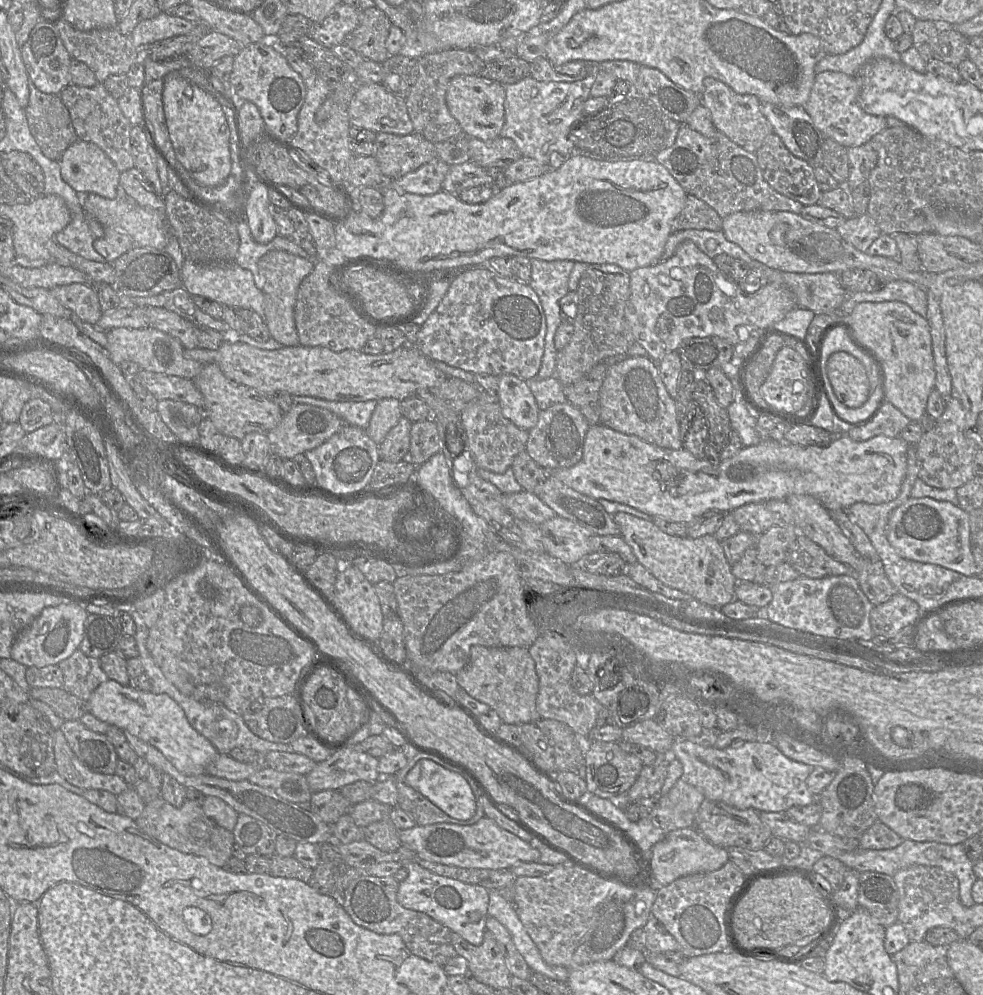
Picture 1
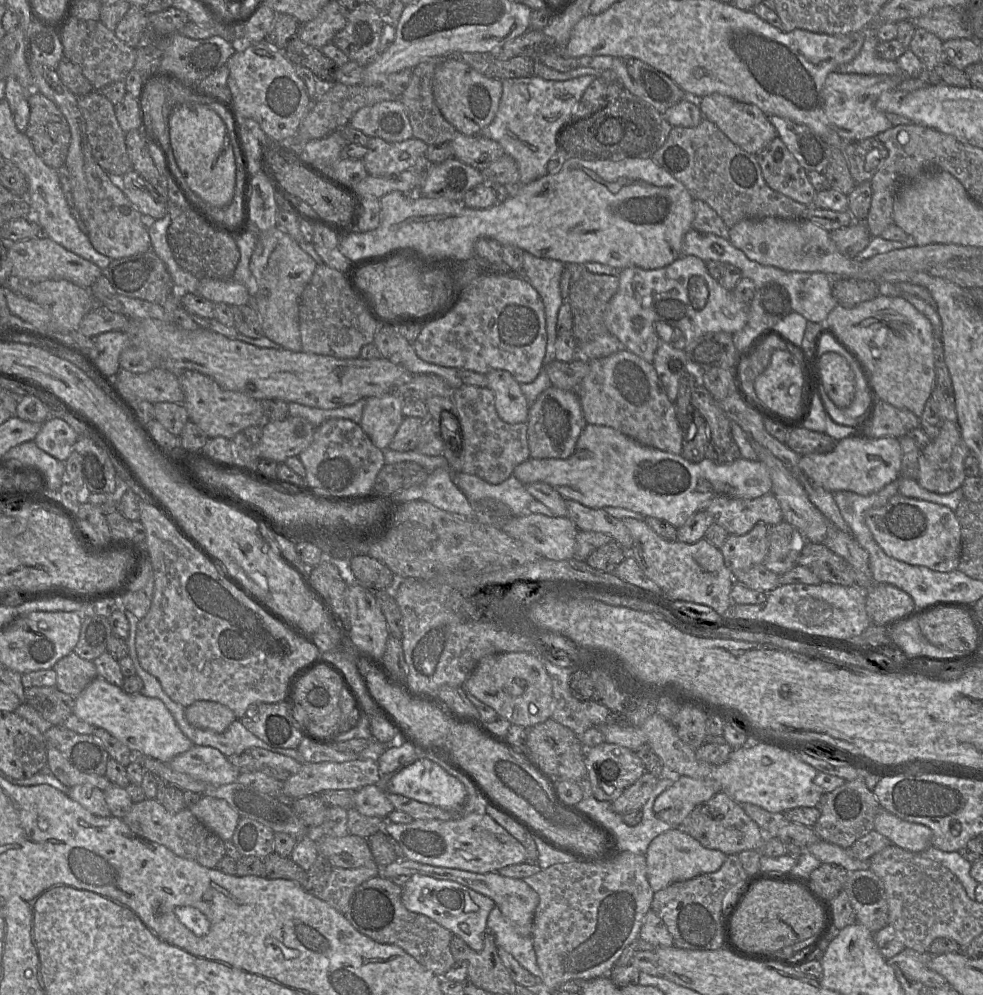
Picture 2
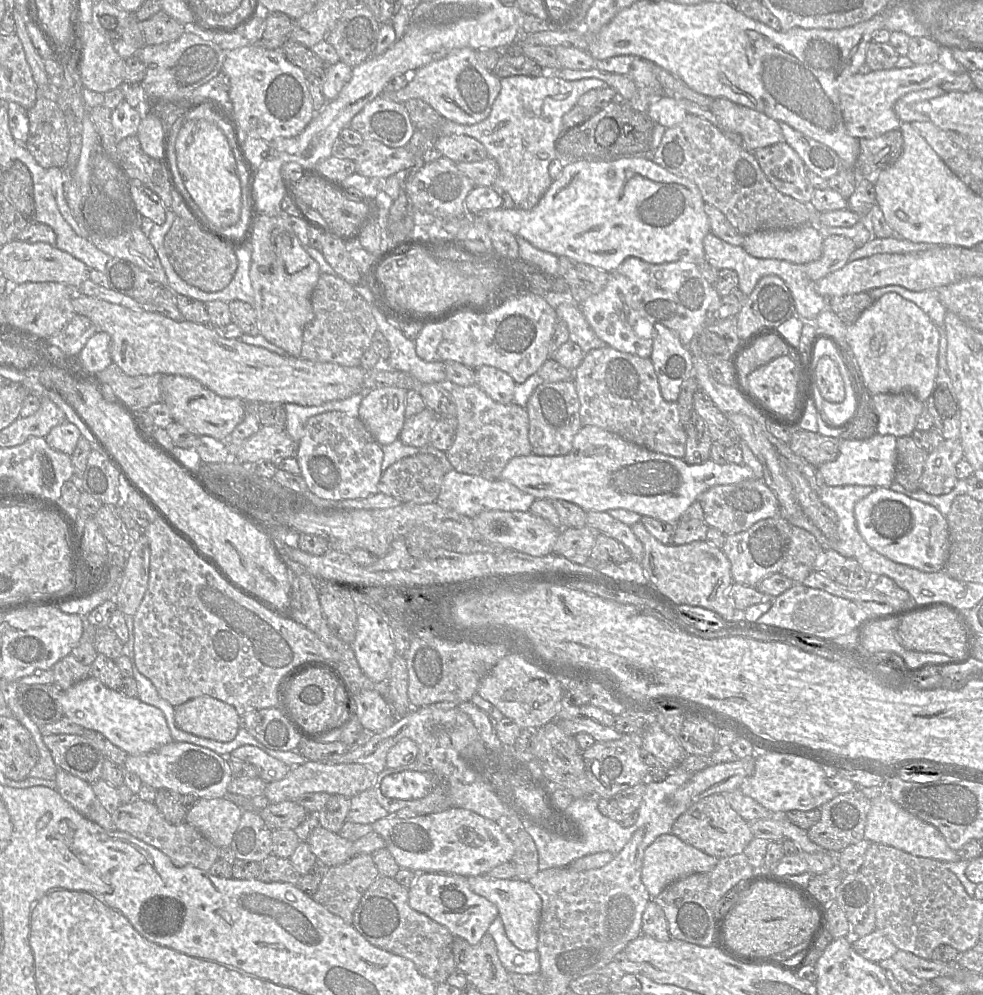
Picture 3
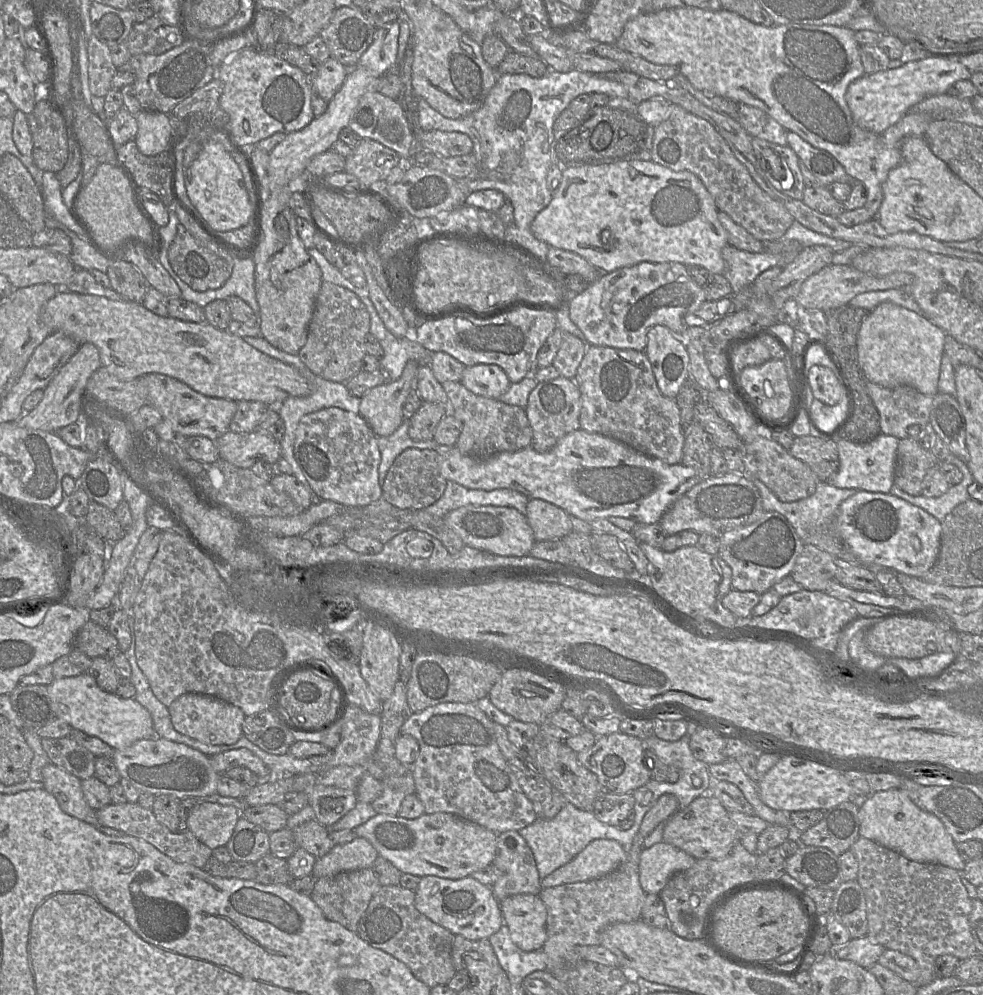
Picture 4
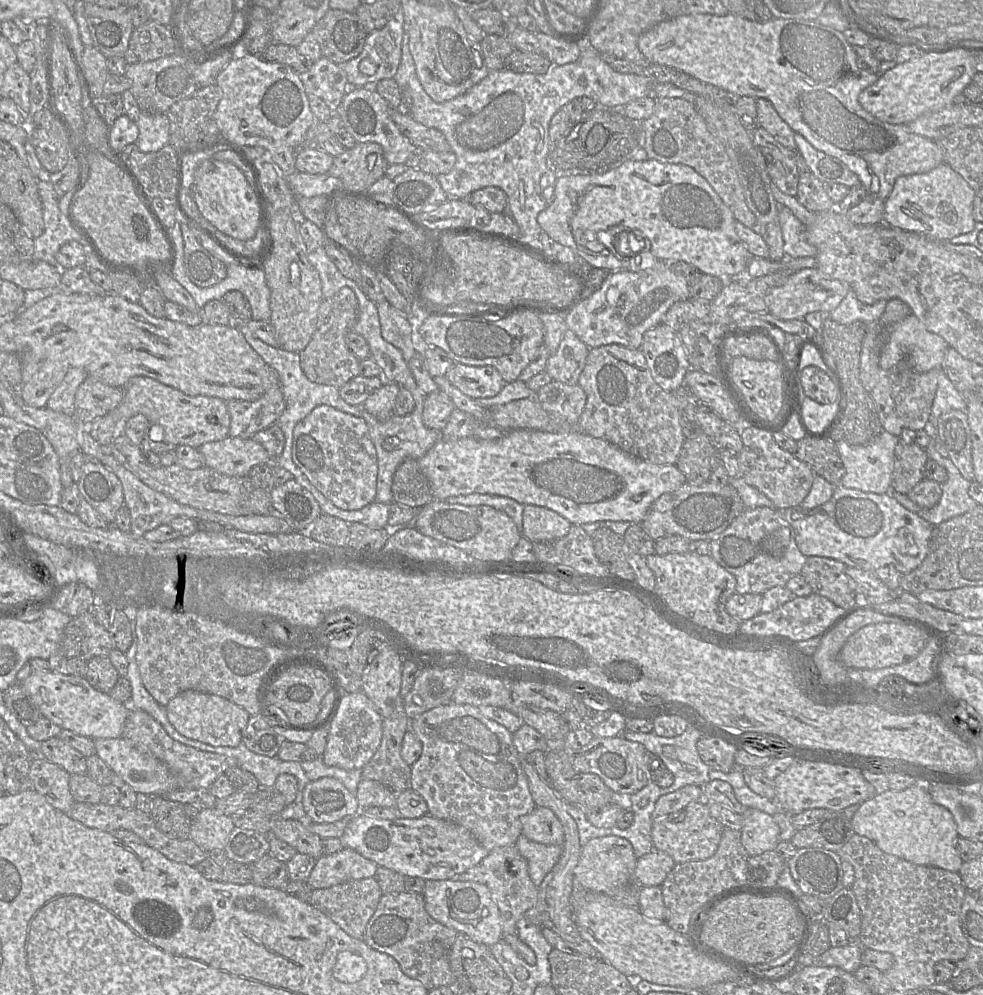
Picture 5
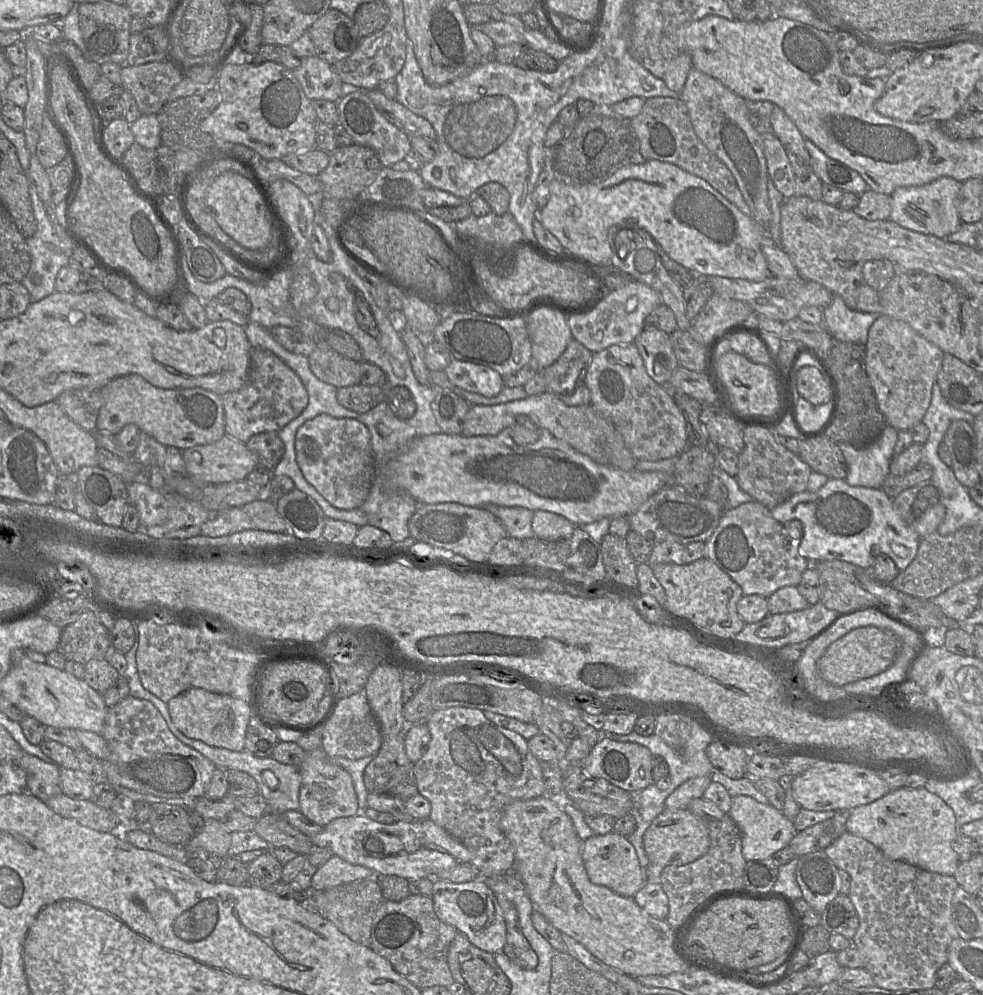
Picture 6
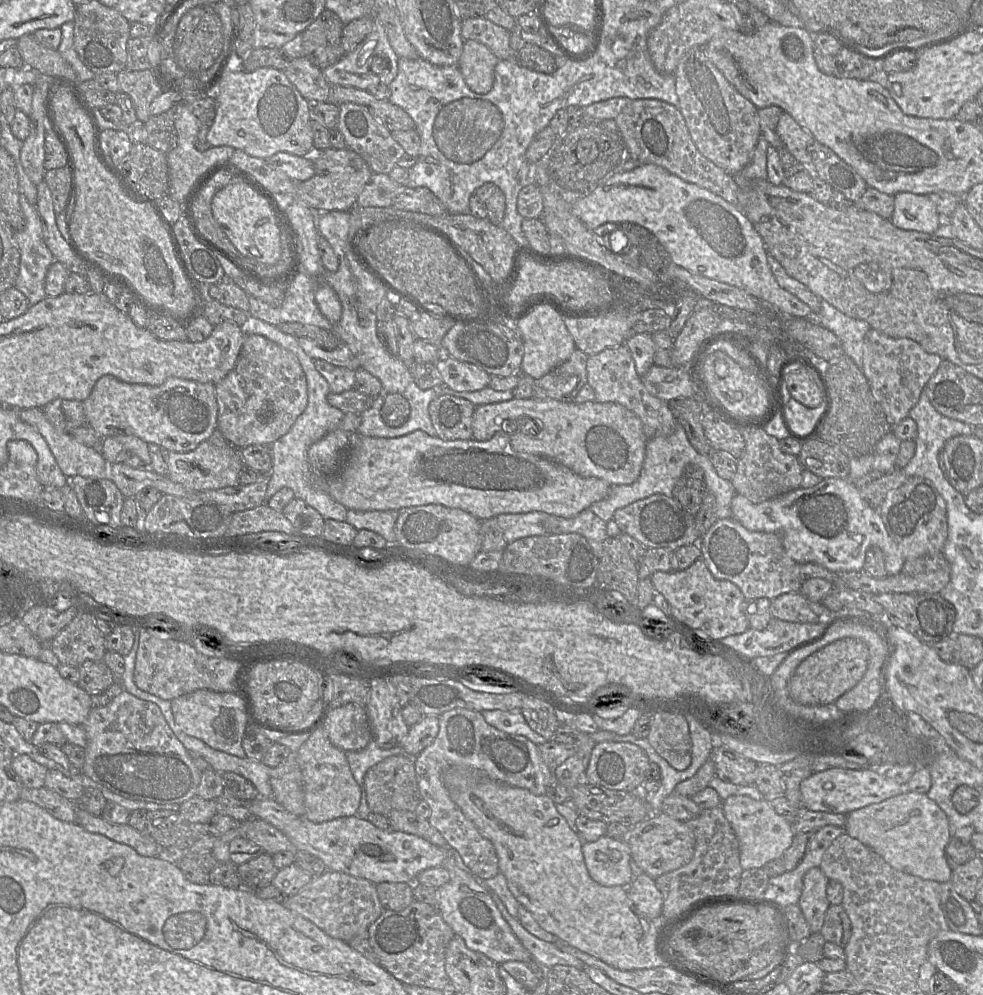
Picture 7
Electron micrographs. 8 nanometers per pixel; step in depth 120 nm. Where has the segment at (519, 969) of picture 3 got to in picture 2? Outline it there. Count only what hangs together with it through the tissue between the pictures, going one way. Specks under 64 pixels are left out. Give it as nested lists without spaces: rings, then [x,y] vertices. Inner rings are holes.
[[[495,906],[489,913],[487,919],[487,932],[490,932],[494,936],[497,948],[501,947],[511,954],[518,963],[533,976],[540,979],[542,978],[542,972],[537,965],[536,954],[531,937],[523,937],[519,935],[497,906]]]

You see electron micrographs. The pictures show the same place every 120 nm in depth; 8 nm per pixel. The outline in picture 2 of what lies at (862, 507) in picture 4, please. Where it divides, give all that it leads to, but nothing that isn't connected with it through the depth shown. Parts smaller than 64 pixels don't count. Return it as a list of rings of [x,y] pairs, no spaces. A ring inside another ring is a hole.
[[[897,494],[884,506],[868,510],[865,522],[888,556],[938,572],[958,569],[962,550],[961,527],[955,512],[950,508]]]

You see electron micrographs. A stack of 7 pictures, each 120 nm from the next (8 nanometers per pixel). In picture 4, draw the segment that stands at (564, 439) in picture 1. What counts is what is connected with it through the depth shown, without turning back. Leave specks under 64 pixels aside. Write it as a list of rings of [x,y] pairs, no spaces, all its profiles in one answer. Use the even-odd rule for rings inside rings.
[[[558,377],[540,382],[531,391],[525,408],[532,430],[531,447],[538,453],[546,453],[570,432],[580,429],[581,393],[573,379]]]

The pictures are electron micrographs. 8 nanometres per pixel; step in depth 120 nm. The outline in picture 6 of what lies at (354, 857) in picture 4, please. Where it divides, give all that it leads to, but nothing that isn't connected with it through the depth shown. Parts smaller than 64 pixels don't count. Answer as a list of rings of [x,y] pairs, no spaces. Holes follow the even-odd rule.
[[[337,855],[318,867],[311,880],[311,891],[322,891],[339,885],[373,878],[375,873],[362,865],[351,864]]]

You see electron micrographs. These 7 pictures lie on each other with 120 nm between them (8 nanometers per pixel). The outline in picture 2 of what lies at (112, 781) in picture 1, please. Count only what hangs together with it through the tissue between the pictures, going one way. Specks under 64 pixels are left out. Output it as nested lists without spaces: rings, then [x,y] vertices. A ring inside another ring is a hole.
[[[48,745],[47,764],[51,773],[68,788],[90,784],[104,791],[112,784],[105,775],[87,774],[79,771],[54,746]]]

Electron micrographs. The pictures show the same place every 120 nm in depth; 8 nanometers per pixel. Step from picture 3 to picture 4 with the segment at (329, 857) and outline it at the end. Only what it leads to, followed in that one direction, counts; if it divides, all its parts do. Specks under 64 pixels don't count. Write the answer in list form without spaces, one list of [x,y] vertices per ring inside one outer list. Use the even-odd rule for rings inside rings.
[[[316,819],[306,821],[292,831],[297,846],[305,849],[317,859],[326,855],[335,846],[330,838],[329,829]]]

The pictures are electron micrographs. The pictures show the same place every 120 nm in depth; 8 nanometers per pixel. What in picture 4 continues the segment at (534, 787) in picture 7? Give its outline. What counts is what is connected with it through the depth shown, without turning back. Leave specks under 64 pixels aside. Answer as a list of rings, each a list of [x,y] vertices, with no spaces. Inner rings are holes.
[[[472,702],[439,703],[412,713],[403,723],[400,734],[413,736],[420,747],[410,771],[425,813],[451,813],[497,834],[519,831],[538,819],[538,807],[524,794],[502,755],[493,725]]]

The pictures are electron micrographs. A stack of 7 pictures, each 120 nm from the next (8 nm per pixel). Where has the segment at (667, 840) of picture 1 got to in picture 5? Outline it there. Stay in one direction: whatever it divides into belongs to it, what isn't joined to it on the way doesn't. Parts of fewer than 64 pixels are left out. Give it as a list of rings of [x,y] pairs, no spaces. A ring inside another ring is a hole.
[[[653,850],[637,859],[634,881],[647,887],[661,886],[675,865],[676,862],[668,854]]]

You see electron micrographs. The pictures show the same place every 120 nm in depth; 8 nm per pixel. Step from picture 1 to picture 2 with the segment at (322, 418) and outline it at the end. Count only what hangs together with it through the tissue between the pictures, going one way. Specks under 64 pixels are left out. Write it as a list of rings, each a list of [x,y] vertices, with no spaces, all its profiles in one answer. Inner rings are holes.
[[[288,416],[282,421],[265,421],[259,443],[259,459],[284,463],[289,457],[299,456],[313,442],[315,427],[308,420]]]

